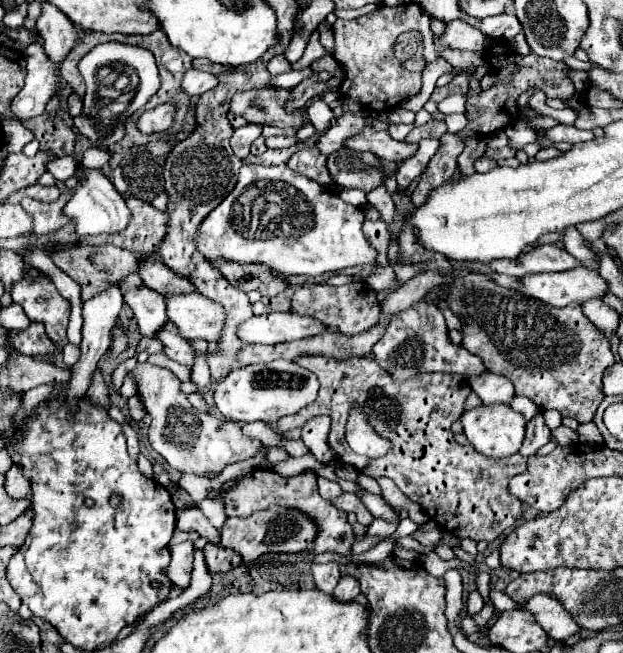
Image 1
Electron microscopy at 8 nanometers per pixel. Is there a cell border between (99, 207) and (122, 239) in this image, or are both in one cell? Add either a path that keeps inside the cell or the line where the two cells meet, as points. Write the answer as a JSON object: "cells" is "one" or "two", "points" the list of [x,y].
{"cells":"two","points":[[87,237],[104,235],[113,236],[114,234],[124,231],[129,226],[132,217],[132,213],[129,209],[128,202],[126,202],[127,198]]}

